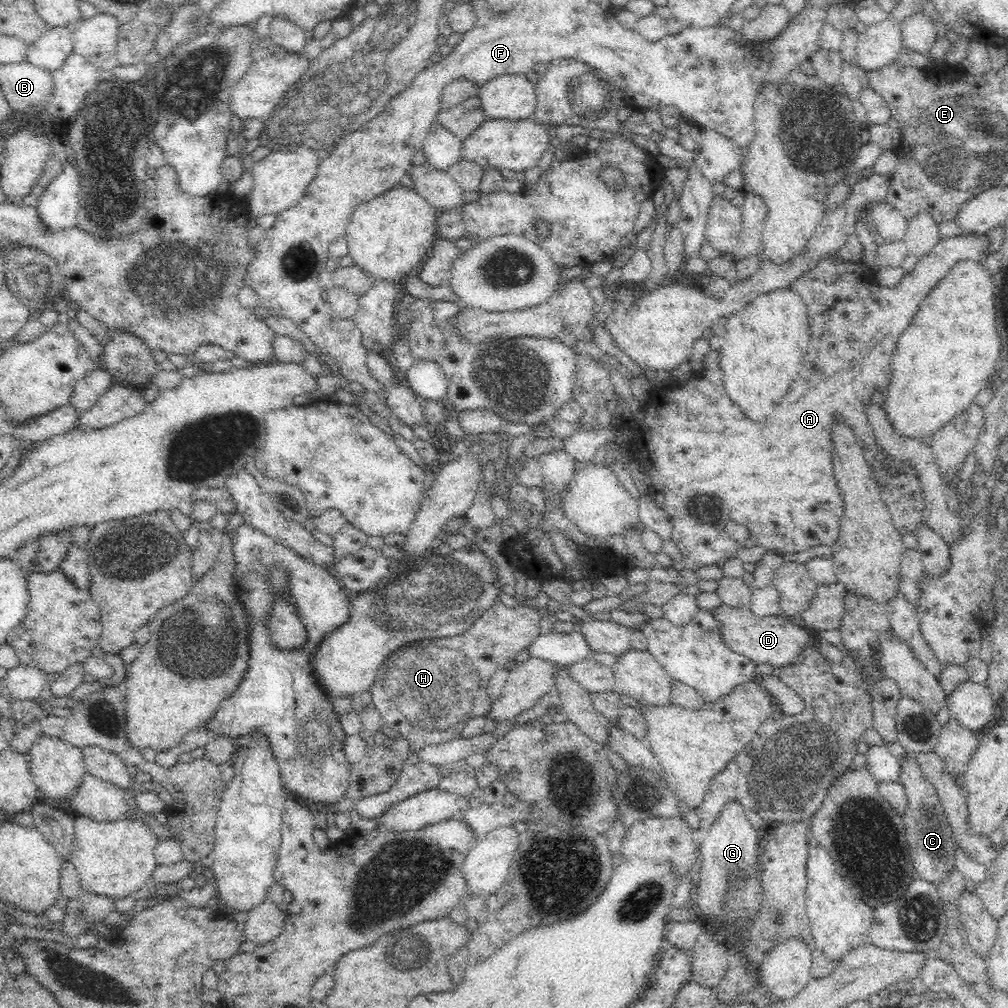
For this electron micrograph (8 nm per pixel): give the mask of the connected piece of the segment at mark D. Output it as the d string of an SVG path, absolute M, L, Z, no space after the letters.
M722 605L714 614L716 619L721 623L722 636L728 648L730 648L732 652L746 656L746 658L750 659L756 666L768 663L770 666L776 668L794 664L800 660L802 651L812 643L816 643L817 640L817 637L810 636L810 631L808 632L805 627L802 627L797 621L787 618L784 614L768 616L768 618L759 618L750 611L748 605L737 609Z

